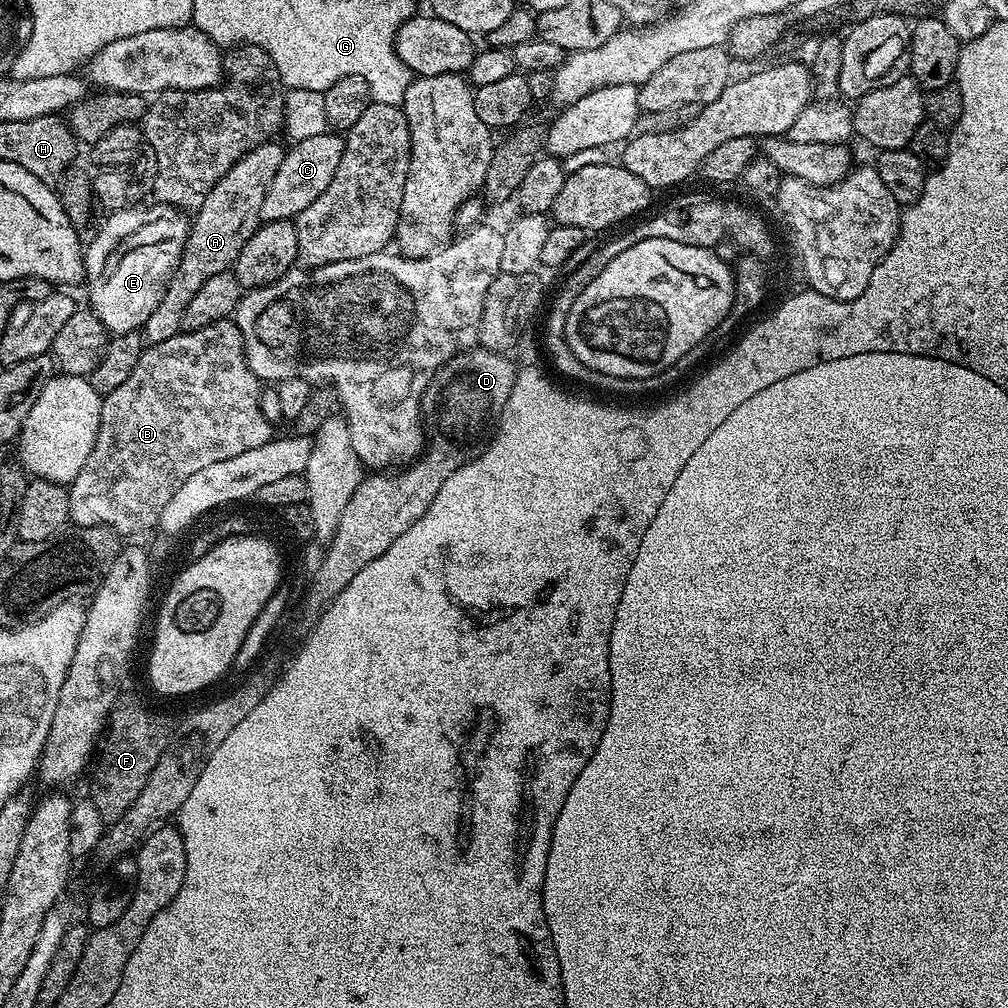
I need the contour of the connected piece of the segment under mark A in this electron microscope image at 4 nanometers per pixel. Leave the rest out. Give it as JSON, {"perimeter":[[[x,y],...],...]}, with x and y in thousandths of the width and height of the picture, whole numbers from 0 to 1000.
{"perimeter":[[[267,141],[249,147],[239,159],[232,161],[232,165],[228,165],[228,169],[224,169],[222,176],[210,186],[208,192],[193,211],[194,218],[192,214],[187,227],[181,256],[165,284],[165,292],[161,292],[161,296],[155,300],[154,306],[151,307],[149,315],[145,315],[143,320],[141,332],[148,342],[165,339],[165,335],[173,335],[180,329],[181,315],[185,315],[185,304],[188,304],[192,292],[196,292],[196,288],[200,288],[200,284],[204,284],[204,280],[208,280],[208,276],[227,269],[233,263],[240,244],[244,244],[248,232],[252,232],[252,228],[258,225],[260,221],[258,217],[260,196],[264,196],[264,188],[268,185],[268,181],[272,181],[272,173],[276,173],[276,165],[280,165],[280,157],[284,150],[283,144],[274,142]]]}

